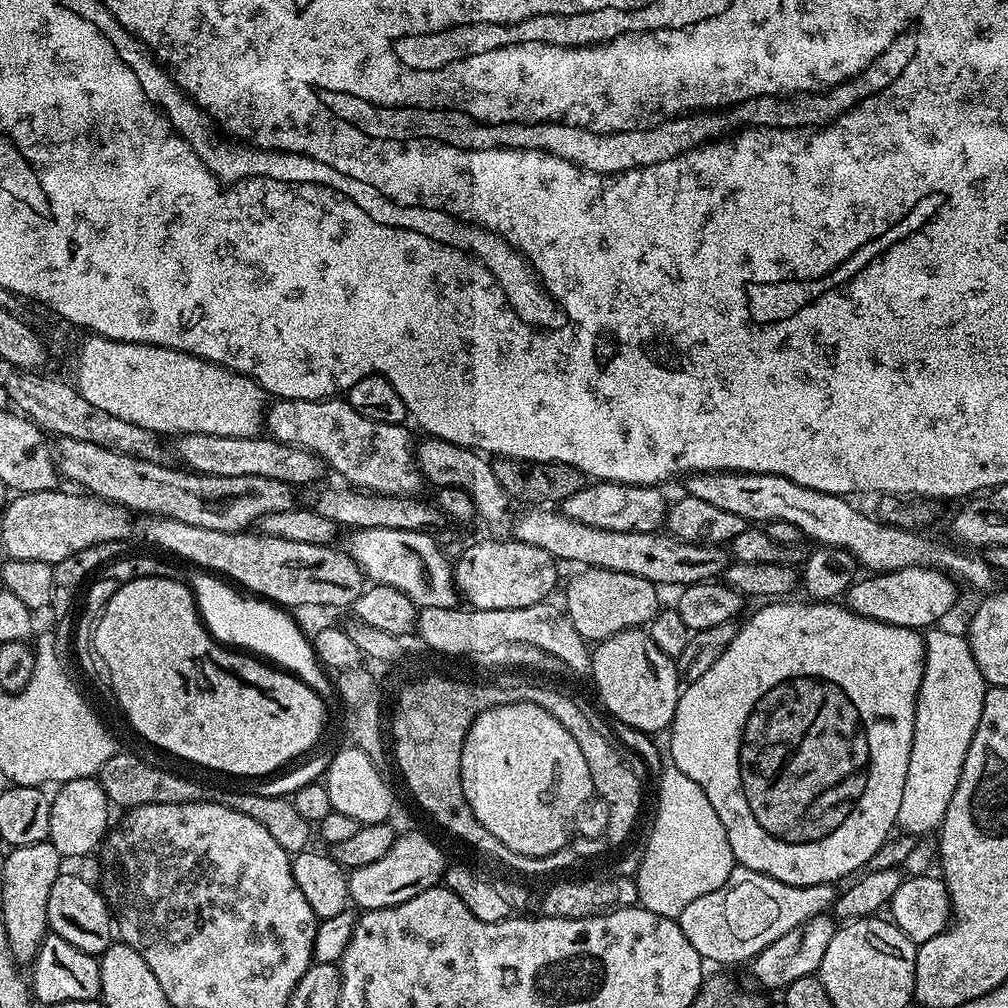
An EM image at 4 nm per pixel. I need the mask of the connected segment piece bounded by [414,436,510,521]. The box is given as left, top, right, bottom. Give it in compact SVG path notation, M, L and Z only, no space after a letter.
M428 436L424 441L417 443L414 448L414 463L420 469L421 477L437 489L461 488L470 496L476 507L477 517L484 520L500 520L507 517L510 497L502 486L498 486L498 478L494 478L494 470L491 463L481 453L471 448L459 448L457 444L451 444L437 436Z

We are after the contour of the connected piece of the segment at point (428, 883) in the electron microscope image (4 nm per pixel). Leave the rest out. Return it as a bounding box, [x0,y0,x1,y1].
[348,831,445,910]

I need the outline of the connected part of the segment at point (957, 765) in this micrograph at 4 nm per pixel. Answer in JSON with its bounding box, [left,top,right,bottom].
[897,626,989,834]

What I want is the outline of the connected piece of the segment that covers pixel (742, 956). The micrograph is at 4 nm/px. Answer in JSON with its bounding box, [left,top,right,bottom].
[676,866,840,964]

